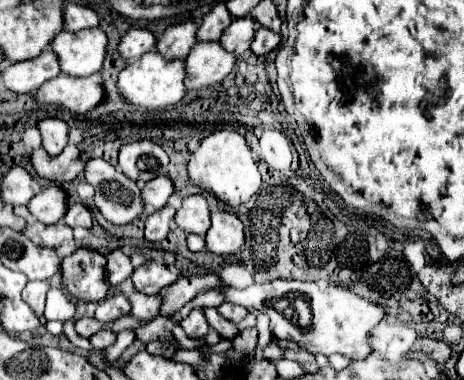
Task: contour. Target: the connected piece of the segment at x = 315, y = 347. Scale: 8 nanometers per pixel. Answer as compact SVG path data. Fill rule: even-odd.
M276 279L264 285L250 285L244 291L232 289L228 285L220 287L218 291L226 295L228 303L266 313L270 317L270 329L274 337L292 339L310 353L322 353L326 357L340 353L348 359L364 359L370 353L368 347L370 329L384 317L380 305L368 303L350 289L334 285L318 285L310 281ZM280 299L284 299L284 311L276 309L276 301Z

